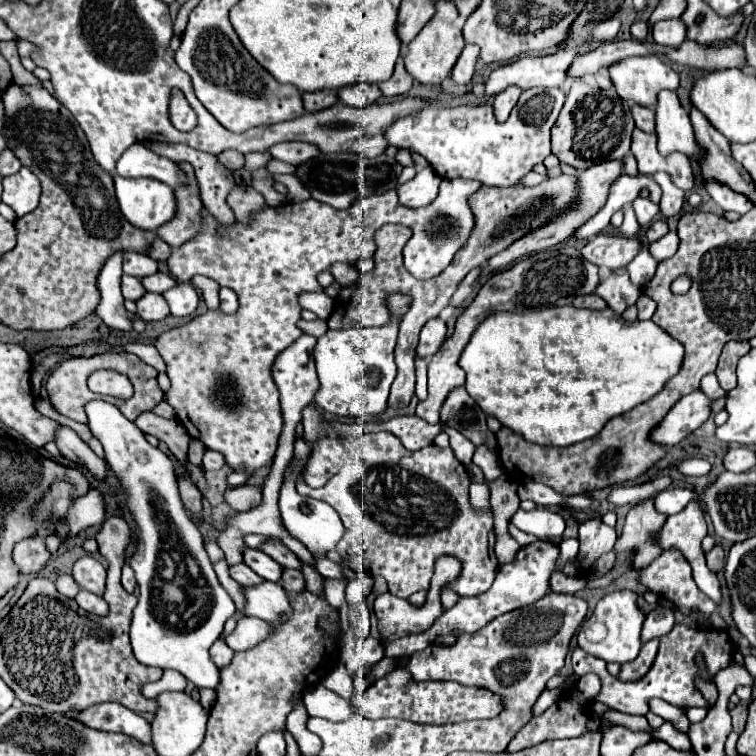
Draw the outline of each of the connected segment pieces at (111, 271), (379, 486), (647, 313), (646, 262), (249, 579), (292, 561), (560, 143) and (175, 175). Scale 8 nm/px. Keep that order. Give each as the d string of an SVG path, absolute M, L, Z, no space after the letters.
M112 254L100 274L98 274L98 292L100 292L100 302L94 308L94 316L98 316L100 320L104 320L106 326L116 328L116 330L130 330L130 318L134 314L126 312L124 308L124 298L120 294L120 278L122 278L122 256L120 254Z
M392 432L362 434L360 438L362 438L364 468L354 472L352 466L344 466L332 480L328 480L322 488L316 488L316 490L306 486L304 480L300 478L296 484L296 490L302 496L324 500L326 504L334 506L334 510L342 516L346 530L348 526L362 530L360 532L362 558L372 576L386 578L390 594L408 598L418 590L428 592L432 574L434 574L434 562L438 556L454 556L462 562L462 570L458 578L446 586L448 590L454 590L462 598L480 596L486 590L490 590L498 570L498 560L494 554L494 540L496 540L494 520L492 520L492 510L480 512L470 506L470 498L468 498L470 476L466 466L454 458L450 448L440 448L436 444L430 444L416 452L406 450Z
M642 294L642 298L638 300L638 320L650 320L654 310L656 310L656 302L652 298L648 298L646 294Z
M644 240L642 252L628 264L628 274L632 283L638 287L644 287L655 275L656 260L650 256L648 242Z
M234 564L228 568L230 576L240 584L240 586L254 586L258 582L264 582L262 578L258 578L258 574L254 574L254 570L250 570L246 564Z
M264 542L260 546L260 550L264 554L268 554L270 558L274 558L282 568L296 568L300 570L300 560L294 552L290 552L284 544L274 544L274 542Z
M574 82L566 104L552 126L552 152L560 162L586 170L592 164L604 160L622 160L630 152L630 138L634 120L630 114L630 102L618 98L614 88L602 90L586 82Z
M132 144L116 164L116 172L122 176L146 176L162 180L168 186L178 186L186 180L184 172L178 168L176 162L154 154L152 150L144 148L142 144Z

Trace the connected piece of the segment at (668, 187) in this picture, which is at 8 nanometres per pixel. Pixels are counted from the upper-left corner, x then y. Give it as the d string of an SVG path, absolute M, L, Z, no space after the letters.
M656 172L654 180L658 182L658 186L662 188L662 202L660 202L660 212L664 216L674 216L680 212L682 204L684 204L684 190L680 190L678 186L674 186L670 174L666 172Z

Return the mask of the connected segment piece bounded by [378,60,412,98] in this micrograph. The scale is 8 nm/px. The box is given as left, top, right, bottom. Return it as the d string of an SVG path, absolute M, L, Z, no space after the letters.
M402 60L396 62L392 78L378 84L378 88L382 90L382 94L386 98L396 98L400 94L406 94L410 90L410 86L412 86L412 78L410 78L410 74L406 74L406 68L404 68Z

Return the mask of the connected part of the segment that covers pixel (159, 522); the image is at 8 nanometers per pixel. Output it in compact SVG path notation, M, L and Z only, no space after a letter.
M94 400L86 404L86 414L88 414L88 426L92 434L102 442L104 458L122 486L124 504L136 522L136 552L130 558L130 566L136 572L136 582L140 588L130 630L134 656L144 666L156 666L162 670L172 668L178 672L186 672L188 680L192 680L200 688L216 688L218 668L210 660L208 650L214 644L214 640L220 638L224 622L236 614L236 606L230 594L218 582L212 562L204 550L202 534L180 500L174 464L162 450L150 446L142 430L138 430L134 422L124 418L124 414L116 406L102 400Z

